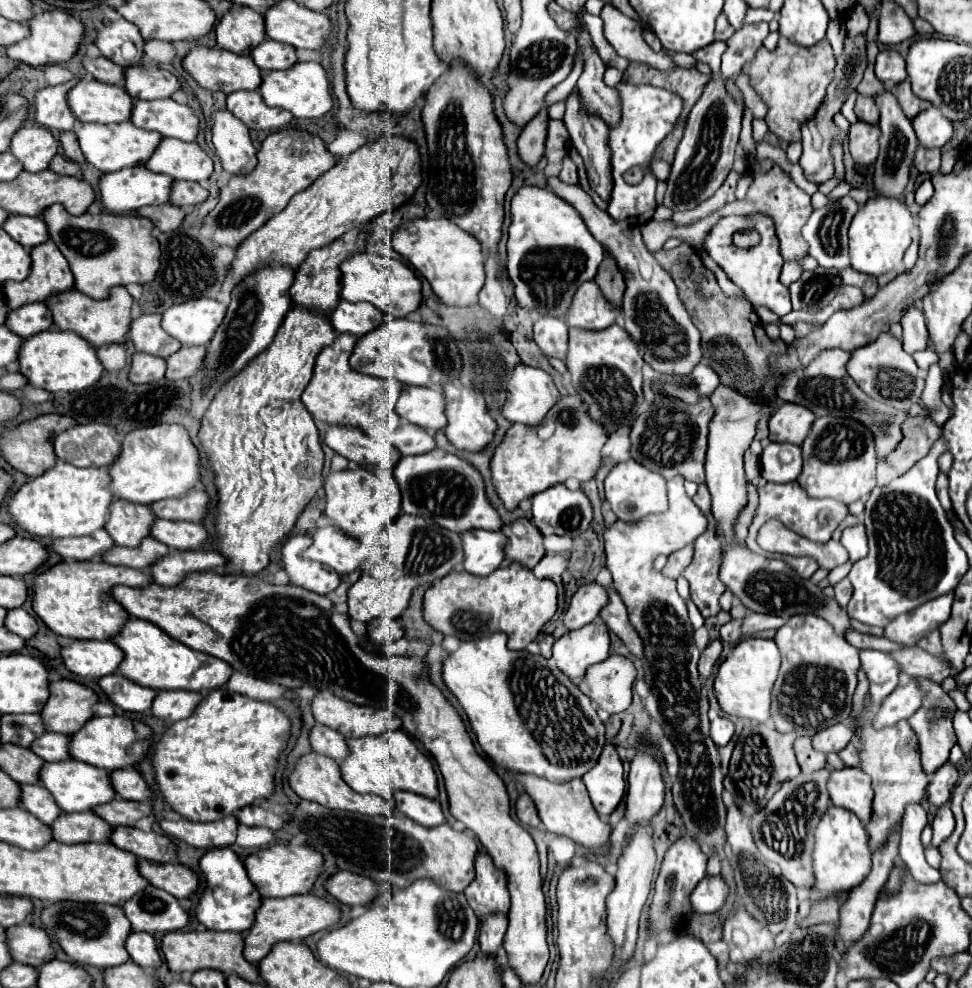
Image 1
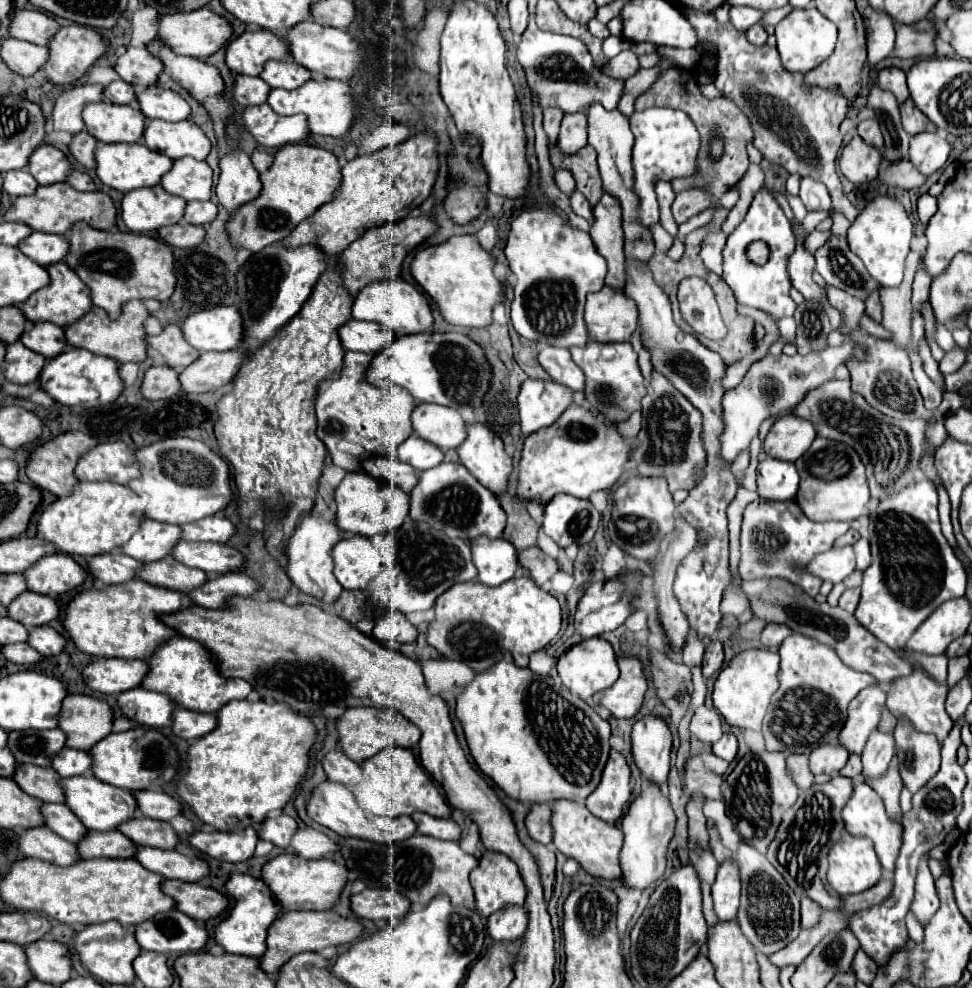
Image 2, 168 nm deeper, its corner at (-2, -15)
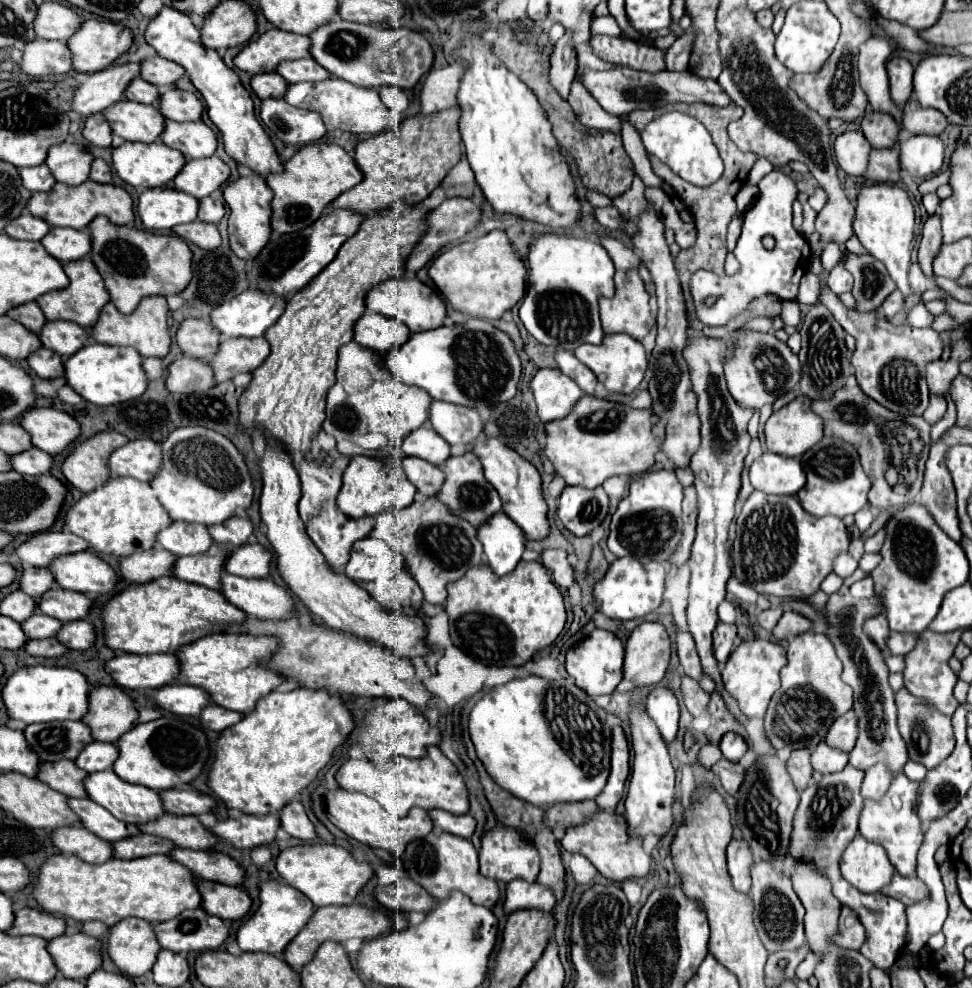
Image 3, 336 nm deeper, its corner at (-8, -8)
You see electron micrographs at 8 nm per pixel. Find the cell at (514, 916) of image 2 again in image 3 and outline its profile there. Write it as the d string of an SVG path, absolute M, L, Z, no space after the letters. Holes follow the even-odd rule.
M522 878L512 880L506 888L506 902L504 902L504 912L510 914L520 908L540 908L540 910L552 910L556 904L554 892L540 884L540 882L526 882Z

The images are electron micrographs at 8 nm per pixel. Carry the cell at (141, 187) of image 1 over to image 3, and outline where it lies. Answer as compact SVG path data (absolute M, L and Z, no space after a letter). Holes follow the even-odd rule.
M150 188L140 194L138 200L138 214L148 230L172 230L178 224L188 224L196 220L198 214L198 200L186 192L180 192L176 188Z

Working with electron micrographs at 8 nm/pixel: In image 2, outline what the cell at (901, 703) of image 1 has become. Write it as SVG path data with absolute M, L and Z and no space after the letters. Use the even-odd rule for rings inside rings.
M874 731L862 751L862 763L864 763L864 775L878 777L886 771L888 763L894 757L894 733L882 733Z

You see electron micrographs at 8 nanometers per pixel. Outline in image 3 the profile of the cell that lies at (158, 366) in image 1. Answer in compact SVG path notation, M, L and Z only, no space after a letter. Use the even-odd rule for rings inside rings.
M180 356L168 366L166 388L170 392L192 394L192 392L210 390L214 384L216 382L214 382L212 368L204 360L190 358L190 356Z

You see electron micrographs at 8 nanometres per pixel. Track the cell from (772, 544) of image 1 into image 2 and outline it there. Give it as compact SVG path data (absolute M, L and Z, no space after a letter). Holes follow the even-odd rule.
M840 547L840 549L830 549L826 553L816 555L810 563L806 563L804 567L798 567L810 575L820 577L822 581L832 581L832 583L840 583L844 581L846 575L850 575L854 571L854 553L852 547Z

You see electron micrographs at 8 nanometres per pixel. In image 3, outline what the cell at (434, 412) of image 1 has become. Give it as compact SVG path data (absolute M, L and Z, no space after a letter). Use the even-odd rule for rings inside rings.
M438 400L430 406L430 424L448 444L470 444L484 428L484 422L474 408Z

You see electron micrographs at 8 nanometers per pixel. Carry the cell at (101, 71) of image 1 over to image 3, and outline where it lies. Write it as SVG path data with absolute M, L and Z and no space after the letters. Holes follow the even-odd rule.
M136 78L132 80L132 84L126 88L126 98L132 100L132 102L140 102L140 104L156 104L158 98L160 98L160 92L154 84L142 80L142 78Z

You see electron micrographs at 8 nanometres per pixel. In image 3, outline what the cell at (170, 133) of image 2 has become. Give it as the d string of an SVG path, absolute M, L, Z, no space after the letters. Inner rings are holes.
M166 120L160 140L180 150L186 158L208 158L216 152L216 134L202 120L200 122L174 122Z

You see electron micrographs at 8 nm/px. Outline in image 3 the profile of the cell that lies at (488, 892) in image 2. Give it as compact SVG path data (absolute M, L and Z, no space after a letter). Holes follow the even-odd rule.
M496 826L482 836L482 848L478 858L480 858L480 872L504 884L510 882L512 878L524 878L528 882L534 882L540 872L540 854L536 846L516 828L508 826Z

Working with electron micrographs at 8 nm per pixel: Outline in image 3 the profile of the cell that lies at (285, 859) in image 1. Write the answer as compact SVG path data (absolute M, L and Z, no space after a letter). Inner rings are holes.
M304 844L286 848L280 852L276 860L278 874L296 890L312 900L314 906L330 906L330 904L352 904L362 886L372 878L374 870L368 862L358 862L354 856L340 846L334 844Z

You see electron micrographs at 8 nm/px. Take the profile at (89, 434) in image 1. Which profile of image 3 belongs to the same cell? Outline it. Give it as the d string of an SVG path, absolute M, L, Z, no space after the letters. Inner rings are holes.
M132 440L110 454L112 476L130 476L142 482L154 480L162 466L162 446L152 440Z

